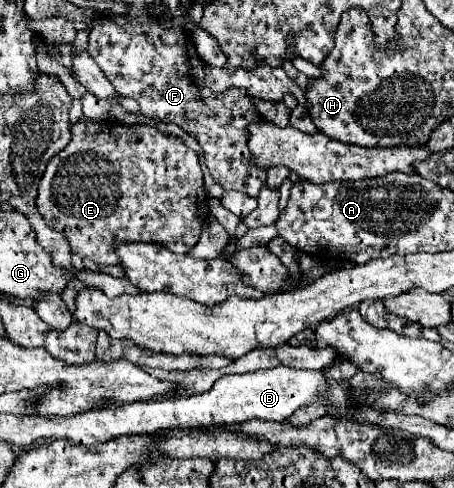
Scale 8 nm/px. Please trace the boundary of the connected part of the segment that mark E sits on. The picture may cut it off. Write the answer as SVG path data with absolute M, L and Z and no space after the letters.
M80 117L74 125L72 125L72 139L66 145L66 149L62 149L58 155L54 155L54 159L50 159L40 185L38 185L38 199L36 199L36 207L40 211L40 215L46 219L46 225L60 231L70 245L72 253L78 253L80 257L88 257L98 265L116 265L118 259L112 253L112 243L116 241L154 241L154 243L162 243L166 247L170 247L170 251L174 253L188 253L200 239L200 229L204 225L204 221L208 219L208 207L206 207L206 191L204 191L204 181L202 181L202 171L200 171L200 163L198 163L198 155L184 145L184 141L176 135L164 133L154 125L148 123L136 123L136 125L122 125L122 123L110 123L110 121L94 121L88 117Z

